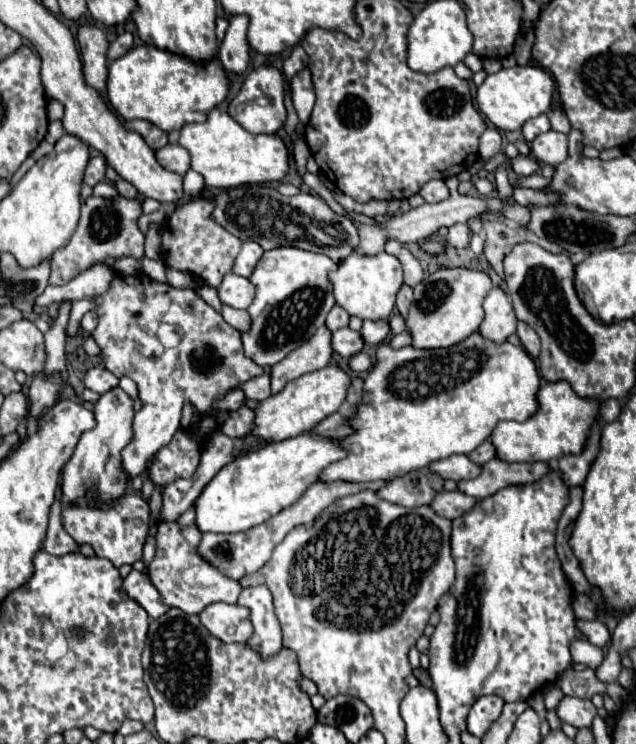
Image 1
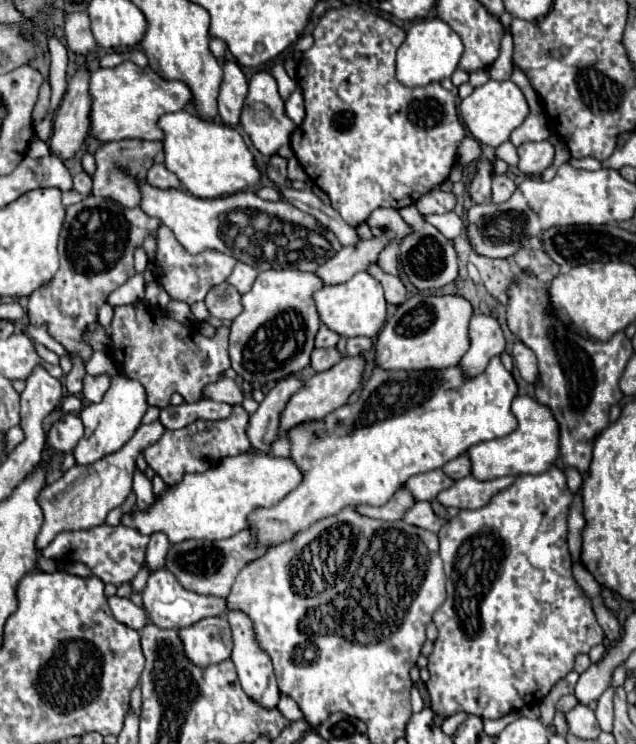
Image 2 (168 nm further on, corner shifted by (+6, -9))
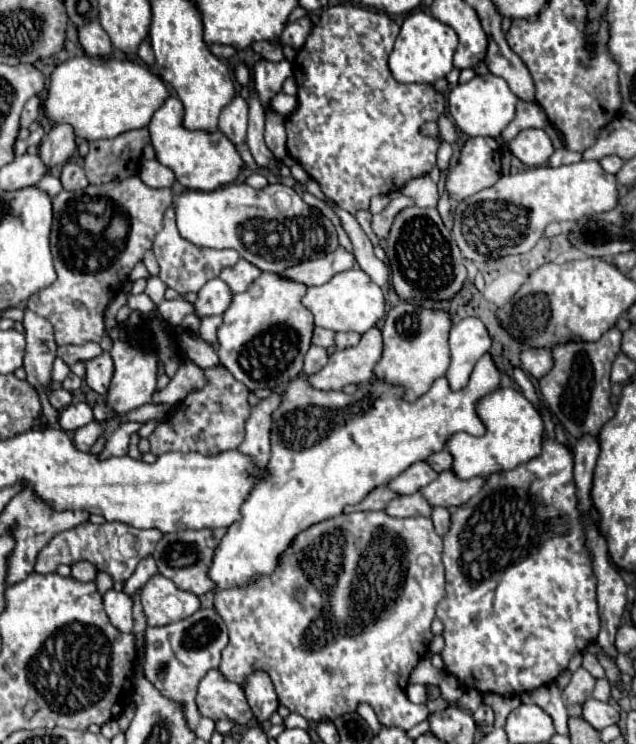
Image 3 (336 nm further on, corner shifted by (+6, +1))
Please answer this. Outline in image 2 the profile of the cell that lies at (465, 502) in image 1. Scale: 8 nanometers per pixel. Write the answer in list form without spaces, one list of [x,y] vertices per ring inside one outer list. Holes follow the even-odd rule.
[[[416,502],[404,516],[404,522],[420,526],[420,528],[428,528],[430,532],[438,532],[448,520],[440,518],[434,514],[434,510],[430,508],[430,502]]]

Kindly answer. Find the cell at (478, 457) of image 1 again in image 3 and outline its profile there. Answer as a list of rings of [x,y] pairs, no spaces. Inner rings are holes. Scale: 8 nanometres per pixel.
[[[440,450],[440,452],[432,454],[432,456],[428,456],[426,464],[432,466],[436,472],[444,472],[444,470],[448,470],[452,466],[452,456],[448,454],[448,450]]]

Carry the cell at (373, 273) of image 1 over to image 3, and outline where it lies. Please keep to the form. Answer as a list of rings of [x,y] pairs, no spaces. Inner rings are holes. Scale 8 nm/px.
[[[352,268],[336,274],[322,286],[308,288],[302,304],[312,312],[314,324],[320,328],[328,328],[332,332],[358,332],[364,334],[374,328],[384,316],[384,294],[378,284],[374,284],[368,274],[360,268]]]

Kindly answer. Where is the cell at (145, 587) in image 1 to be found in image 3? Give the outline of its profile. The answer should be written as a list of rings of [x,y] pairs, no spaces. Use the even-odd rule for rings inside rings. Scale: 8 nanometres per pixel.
[[[108,590],[104,594],[104,610],[110,618],[110,622],[120,630],[120,632],[132,632],[132,598],[126,596],[124,592]]]

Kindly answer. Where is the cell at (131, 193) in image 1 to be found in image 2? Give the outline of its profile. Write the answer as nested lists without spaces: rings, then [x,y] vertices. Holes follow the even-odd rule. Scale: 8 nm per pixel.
[[[118,140],[118,142],[108,142],[102,144],[96,150],[96,164],[98,170],[92,176],[94,180],[94,196],[104,196],[120,202],[126,208],[134,208],[140,204],[140,190],[136,186],[136,178],[146,178],[148,168],[154,164],[154,156],[162,150],[162,142],[146,142],[146,140]],[[118,166],[126,166],[128,172],[120,172]]]

